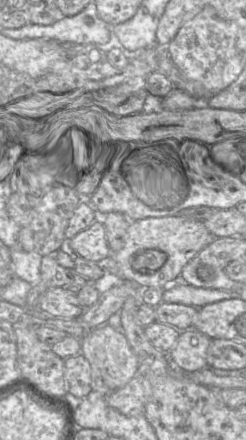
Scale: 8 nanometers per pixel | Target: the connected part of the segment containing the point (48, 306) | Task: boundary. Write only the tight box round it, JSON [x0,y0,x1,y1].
[39,287,84,318]

